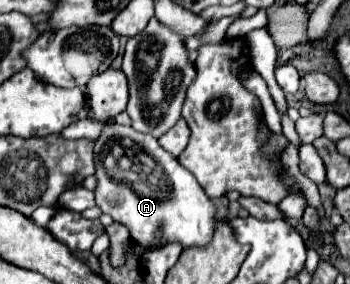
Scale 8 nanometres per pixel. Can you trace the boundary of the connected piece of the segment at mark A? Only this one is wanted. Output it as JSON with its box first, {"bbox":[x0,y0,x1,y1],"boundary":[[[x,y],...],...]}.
{"bbox":[94,120,216,248],"boundary":[[[108,120],[102,134],[94,140],[94,164],[98,186],[96,204],[116,222],[130,228],[130,234],[142,246],[156,246],[156,232],[164,234],[162,244],[180,242],[182,248],[206,246],[216,226],[216,208],[198,180],[176,156],[166,152],[154,136],[136,132],[132,126],[120,126]]]}

